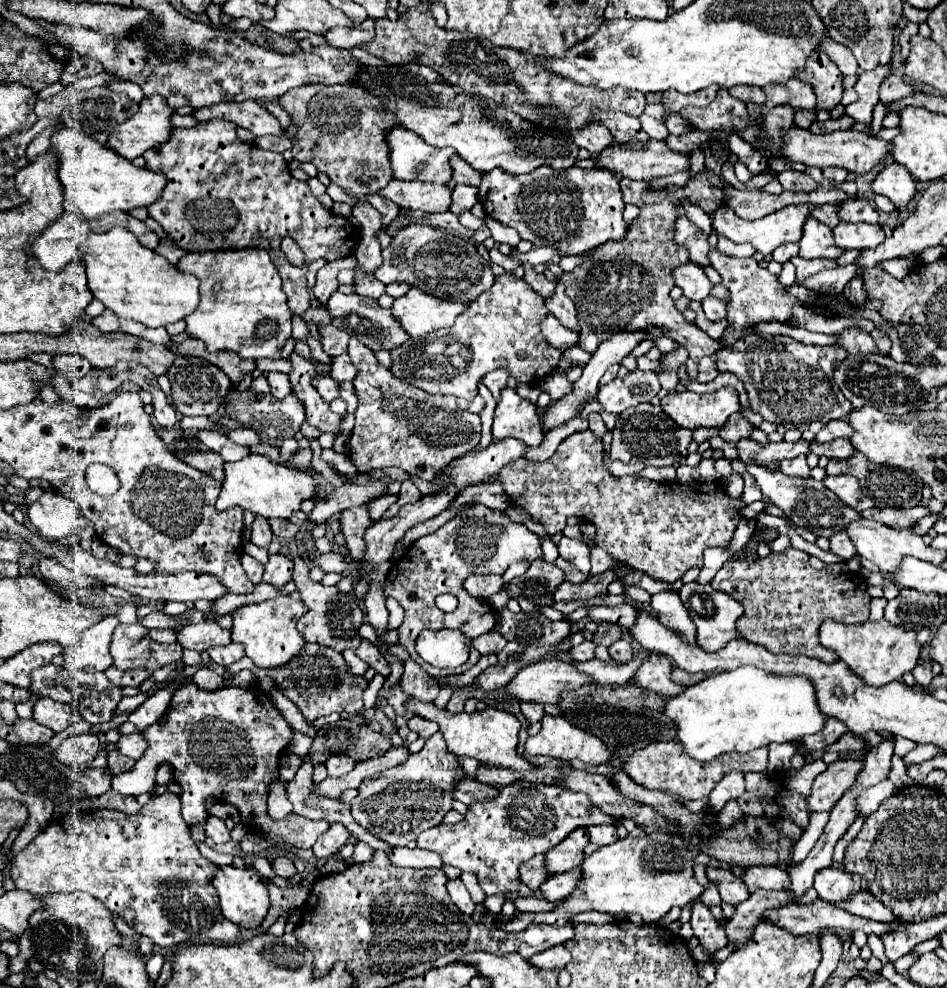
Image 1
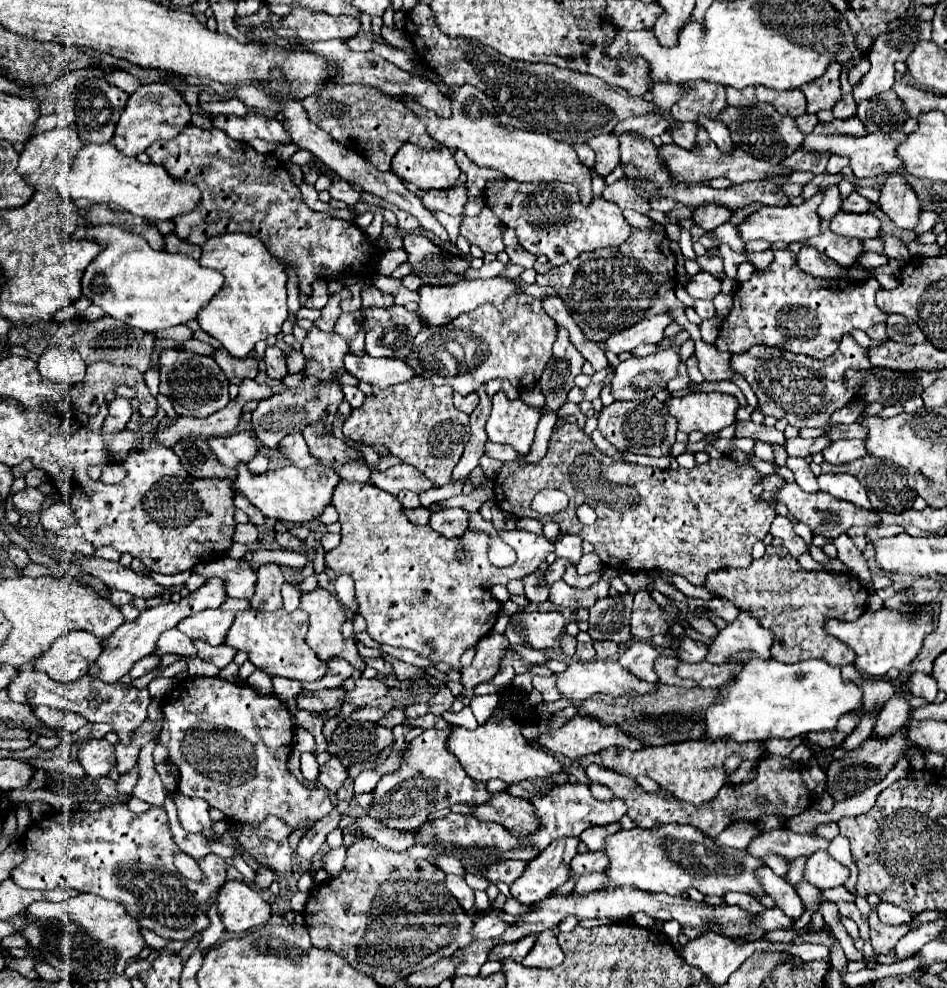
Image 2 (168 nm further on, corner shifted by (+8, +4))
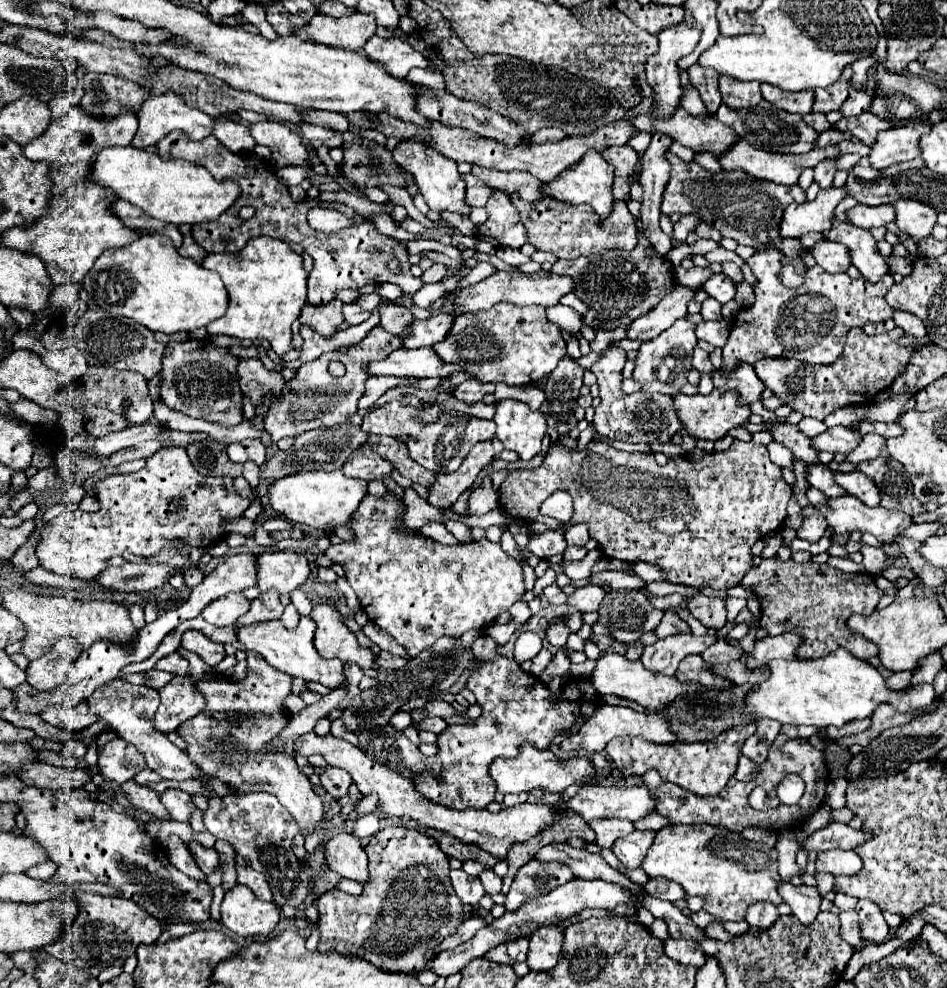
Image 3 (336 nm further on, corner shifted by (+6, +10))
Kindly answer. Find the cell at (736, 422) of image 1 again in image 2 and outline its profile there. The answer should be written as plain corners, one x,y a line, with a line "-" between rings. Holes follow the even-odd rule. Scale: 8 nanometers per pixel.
736,422
736,438
752,438
752,440
762,440
768,444
782,444
786,442
784,432
776,430
774,426
764,426
764,424
754,424
754,422

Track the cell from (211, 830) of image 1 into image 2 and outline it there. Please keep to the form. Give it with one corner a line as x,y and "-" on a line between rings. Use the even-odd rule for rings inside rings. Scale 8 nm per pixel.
172,792
170,798
174,800
174,804
178,808
180,826
186,832
202,832
204,828
212,826
212,820
208,816
208,804
204,800
180,796
180,792

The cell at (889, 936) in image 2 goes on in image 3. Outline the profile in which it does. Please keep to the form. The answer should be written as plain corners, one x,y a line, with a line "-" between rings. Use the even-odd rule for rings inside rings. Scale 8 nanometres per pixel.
858,900
856,912
862,924
862,938
874,944
882,944
890,936
890,926
882,918
880,908
872,900

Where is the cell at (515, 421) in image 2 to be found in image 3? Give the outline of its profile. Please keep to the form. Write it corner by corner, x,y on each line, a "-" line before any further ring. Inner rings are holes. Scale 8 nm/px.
500,400
494,404
496,436
506,450
514,450
522,460
530,460
540,452
546,434
546,420
540,410
530,410
528,404
518,400

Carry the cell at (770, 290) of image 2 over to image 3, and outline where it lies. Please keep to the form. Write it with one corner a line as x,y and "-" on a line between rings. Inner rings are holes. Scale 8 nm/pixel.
780,250
756,252
746,262
752,268
756,282
756,300
750,308
742,308
732,318
732,328
726,346
722,348
724,370
732,370
738,362
754,364
760,358
798,358
810,364
830,364
844,348
846,332
852,326
864,326
866,322
882,322
892,318
894,308
886,304
884,294
894,284
892,274
884,274
880,282
868,282
866,278
852,280
848,274
828,274
820,266
812,266
804,272
804,282
798,288
788,288
780,280
784,254
-
812,298
822,298
822,306
806,306

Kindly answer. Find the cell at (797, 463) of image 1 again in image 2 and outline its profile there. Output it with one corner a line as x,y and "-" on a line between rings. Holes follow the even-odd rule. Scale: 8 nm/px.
788,458
788,468
794,472
794,478
798,482
798,486
806,492
820,492
818,488
818,480
812,474
808,462
804,458

